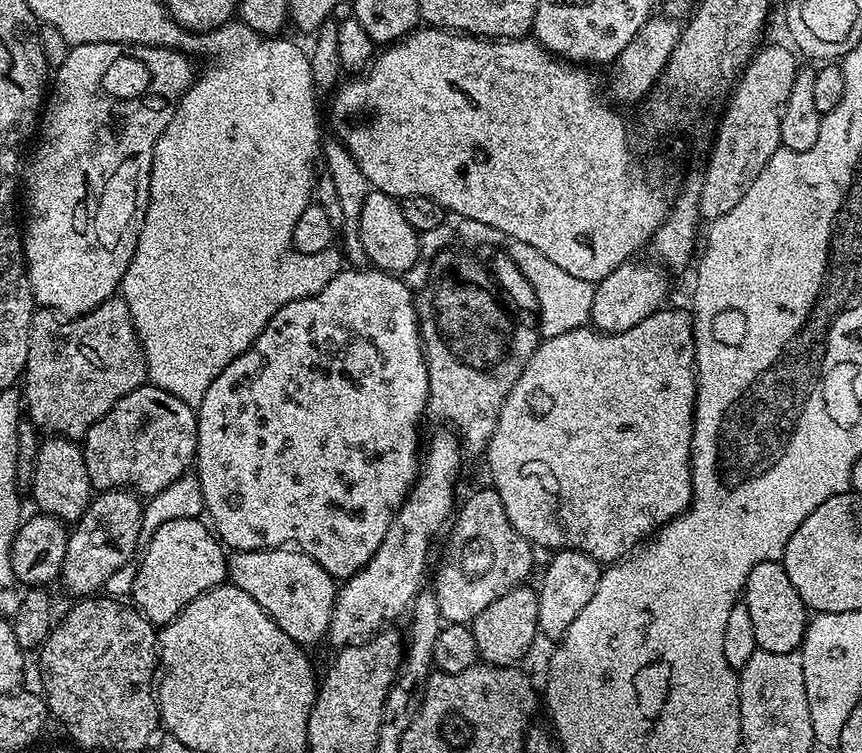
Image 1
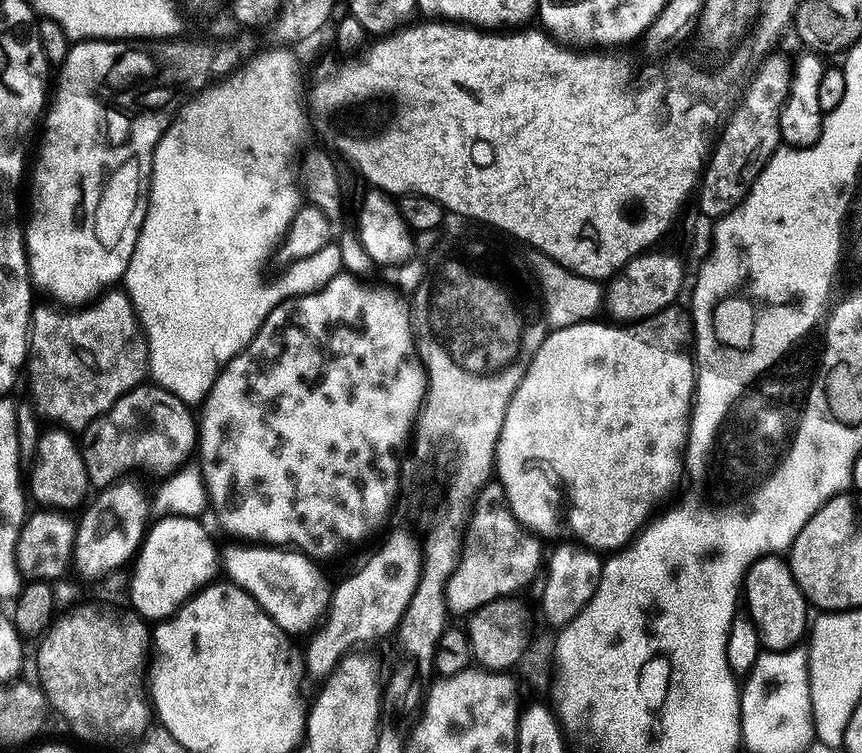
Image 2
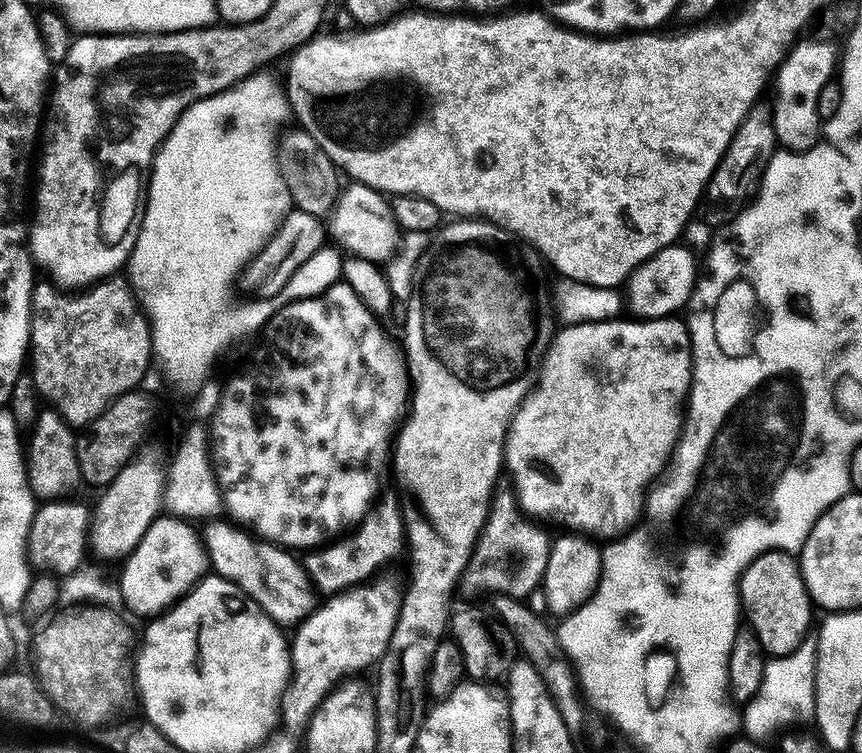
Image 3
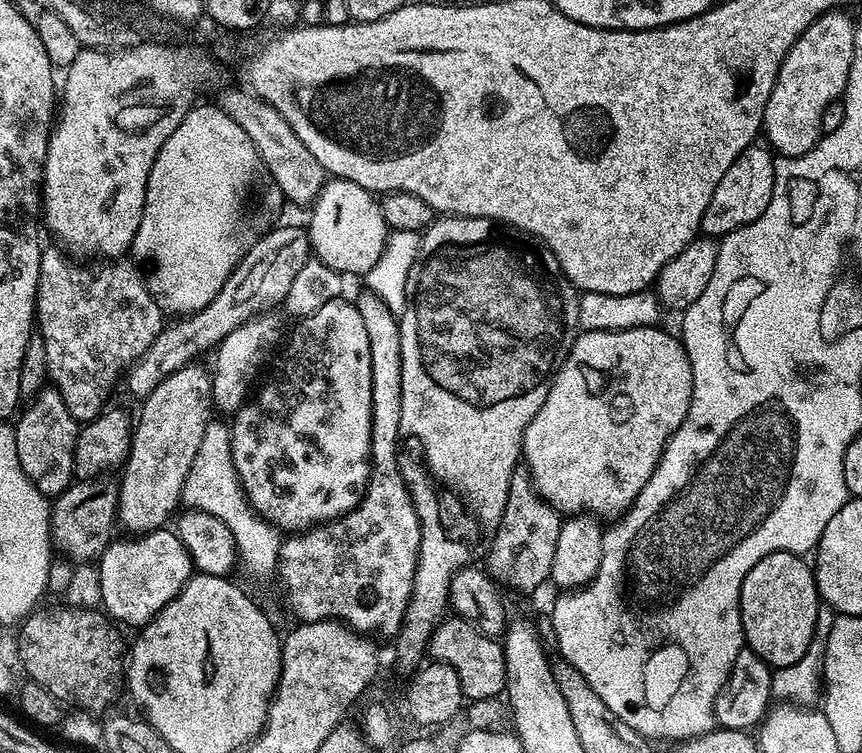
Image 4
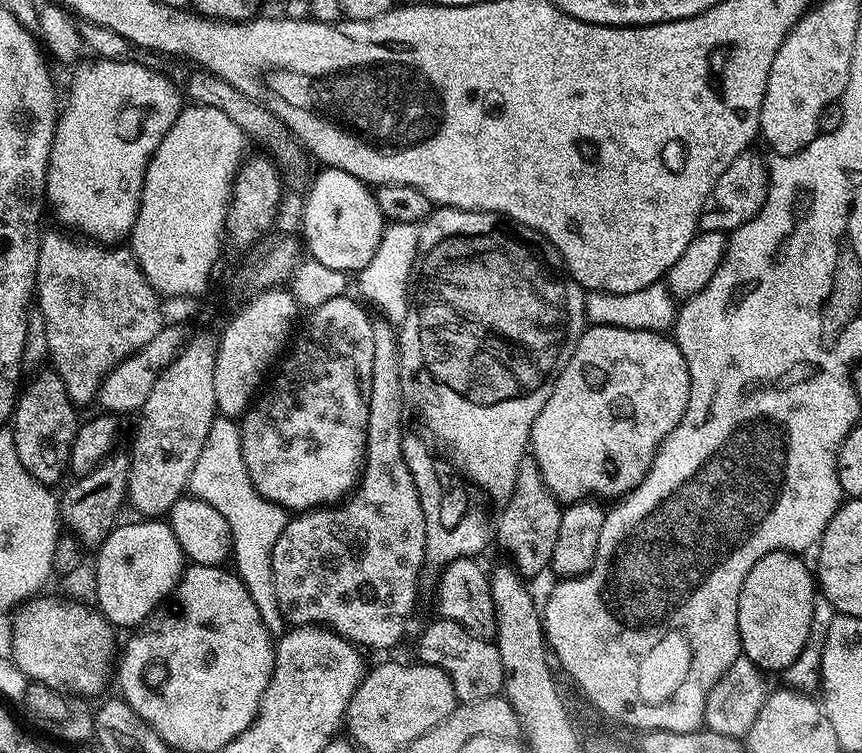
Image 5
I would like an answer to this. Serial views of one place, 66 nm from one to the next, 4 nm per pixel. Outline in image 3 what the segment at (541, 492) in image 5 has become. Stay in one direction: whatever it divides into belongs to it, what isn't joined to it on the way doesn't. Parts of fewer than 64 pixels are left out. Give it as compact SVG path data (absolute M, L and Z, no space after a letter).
M500 482L492 494L488 510L488 520L472 550L466 569L470 578L488 594L528 598L532 591L541 587L546 570L548 555L552 549L550 536L547 536L535 519L521 511L516 493L508 482Z

